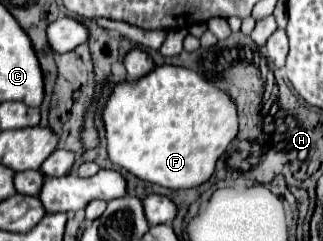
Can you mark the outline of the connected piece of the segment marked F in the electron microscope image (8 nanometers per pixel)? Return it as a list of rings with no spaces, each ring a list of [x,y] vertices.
[[[159,66],[139,78],[137,82],[115,84],[107,104],[103,108],[103,124],[107,138],[107,154],[113,164],[131,172],[133,176],[163,186],[163,188],[195,188],[209,180],[215,170],[217,158],[225,152],[225,146],[237,136],[237,108],[229,102],[221,90],[211,86],[199,74],[181,66]]]

